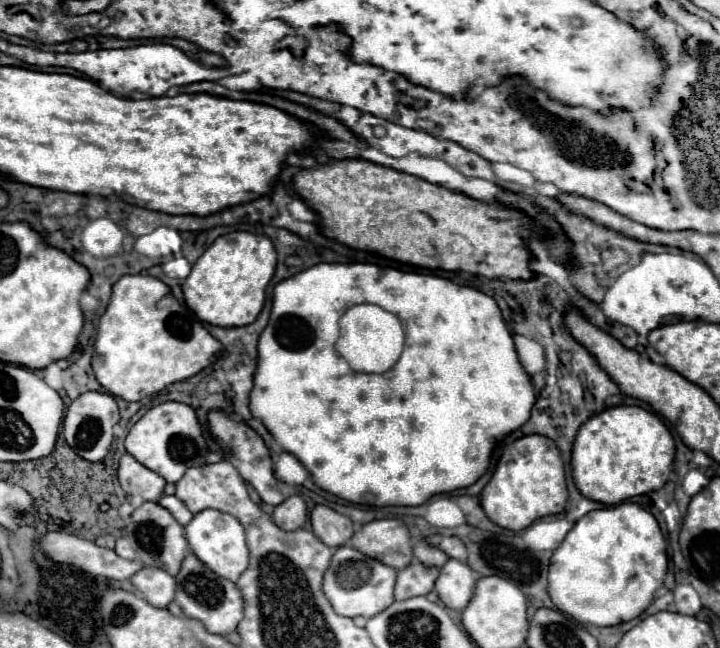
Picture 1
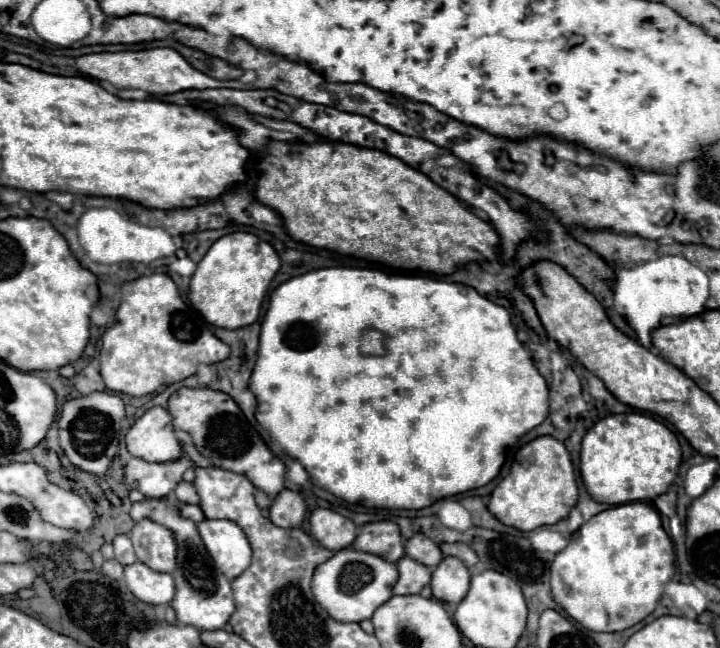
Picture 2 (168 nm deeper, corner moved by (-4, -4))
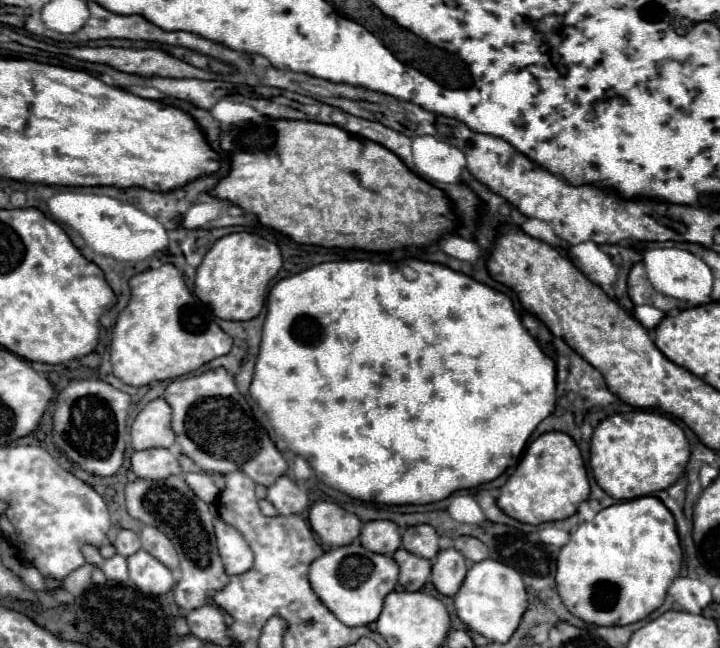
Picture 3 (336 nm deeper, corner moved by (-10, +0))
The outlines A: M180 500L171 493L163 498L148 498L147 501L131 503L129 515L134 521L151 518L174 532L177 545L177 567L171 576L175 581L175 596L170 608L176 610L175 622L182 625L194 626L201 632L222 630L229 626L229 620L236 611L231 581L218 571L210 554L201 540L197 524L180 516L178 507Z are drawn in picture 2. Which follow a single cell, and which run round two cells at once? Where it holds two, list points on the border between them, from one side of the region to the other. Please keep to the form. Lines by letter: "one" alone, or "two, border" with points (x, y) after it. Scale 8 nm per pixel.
A: one

